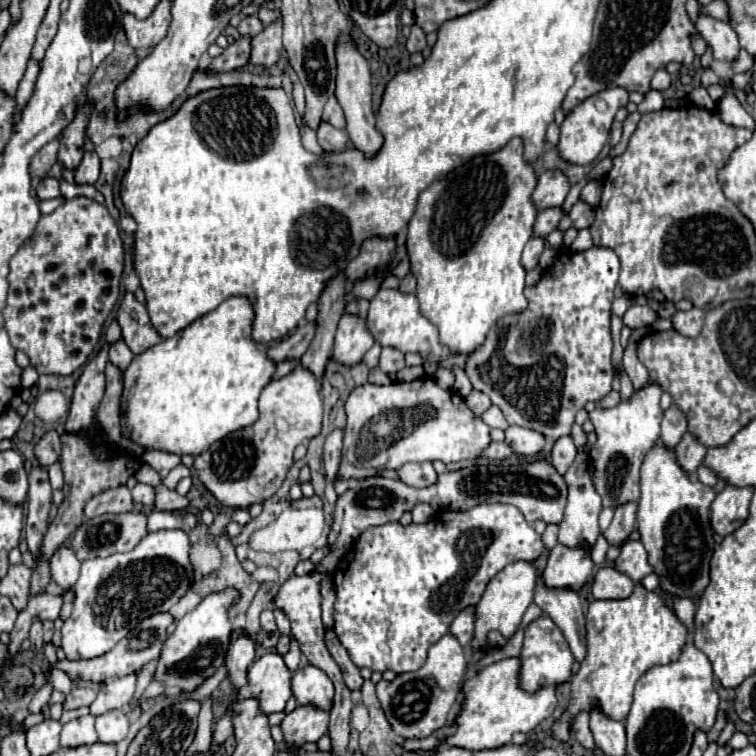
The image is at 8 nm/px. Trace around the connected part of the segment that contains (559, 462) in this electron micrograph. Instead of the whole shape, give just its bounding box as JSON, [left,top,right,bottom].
[551,435,577,475]

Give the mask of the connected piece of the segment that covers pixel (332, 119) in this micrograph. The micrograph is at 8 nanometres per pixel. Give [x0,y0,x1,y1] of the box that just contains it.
[323,97,345,129]

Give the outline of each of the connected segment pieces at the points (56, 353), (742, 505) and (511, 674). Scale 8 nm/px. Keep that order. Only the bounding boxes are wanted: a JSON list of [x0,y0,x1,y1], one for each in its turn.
[[3,197,123,375],[711,485,753,537],[447,657,557,749]]

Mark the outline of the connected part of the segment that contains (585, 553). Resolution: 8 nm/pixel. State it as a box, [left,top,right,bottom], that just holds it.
[541,543,593,591]

